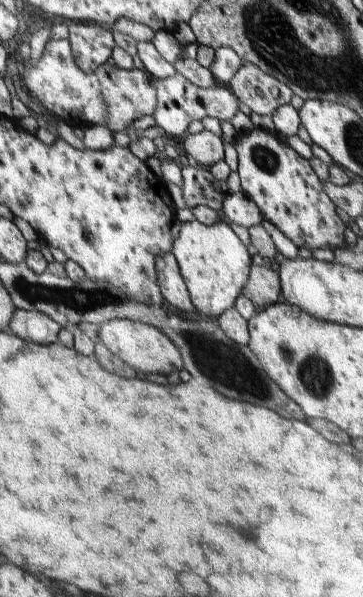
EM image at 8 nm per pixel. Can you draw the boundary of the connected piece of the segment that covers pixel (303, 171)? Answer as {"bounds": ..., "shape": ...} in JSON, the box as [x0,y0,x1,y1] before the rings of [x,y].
{"bounds":[234,128,343,251],"shape":[[[259,128],[239,134],[234,147],[238,153],[237,171],[242,179],[242,189],[259,206],[264,219],[274,224],[297,248],[305,247],[310,251],[323,248],[333,251],[335,248],[343,247],[343,223],[337,217],[335,207],[308,159],[284,144],[276,132],[271,133]]]}

